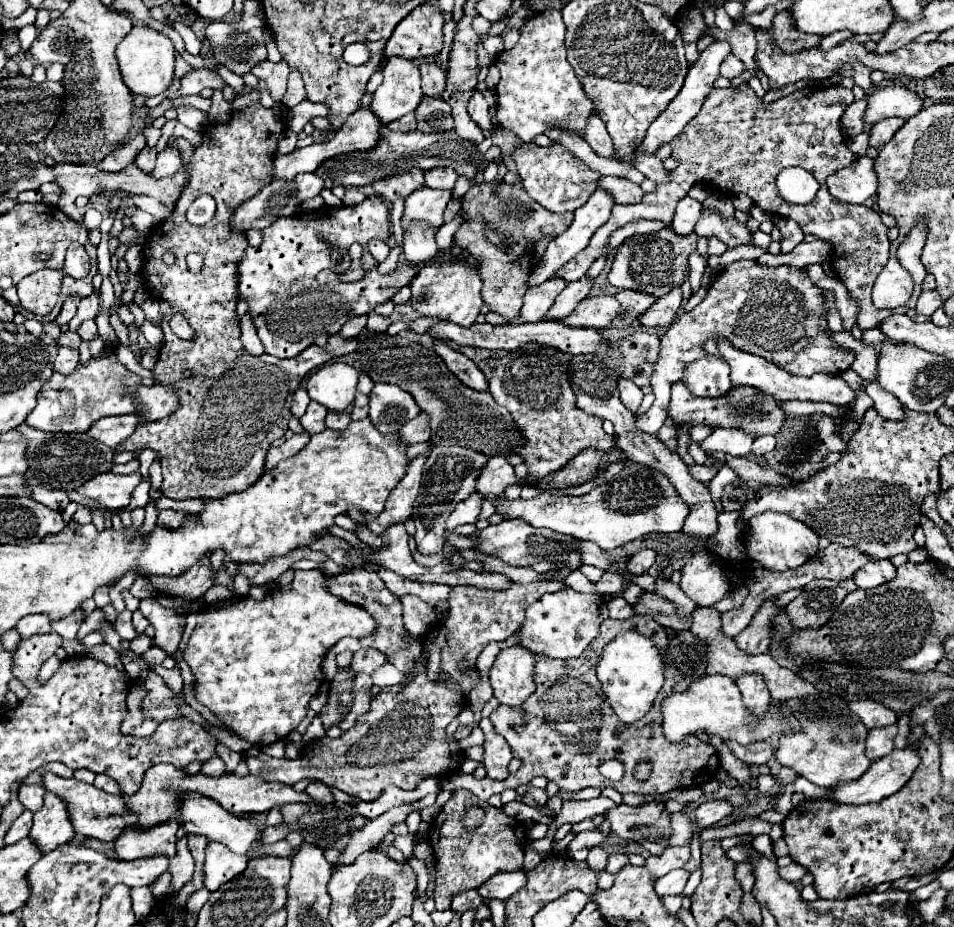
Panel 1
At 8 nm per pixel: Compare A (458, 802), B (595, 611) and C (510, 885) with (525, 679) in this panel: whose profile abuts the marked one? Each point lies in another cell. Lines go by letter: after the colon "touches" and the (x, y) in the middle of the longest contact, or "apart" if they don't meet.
A: apart
B: touches (526, 648)
C: apart

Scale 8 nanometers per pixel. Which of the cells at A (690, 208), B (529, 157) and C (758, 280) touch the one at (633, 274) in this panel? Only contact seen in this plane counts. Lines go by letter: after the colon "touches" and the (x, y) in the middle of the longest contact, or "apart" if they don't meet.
A: touches (680, 234)
B: apart
C: apart

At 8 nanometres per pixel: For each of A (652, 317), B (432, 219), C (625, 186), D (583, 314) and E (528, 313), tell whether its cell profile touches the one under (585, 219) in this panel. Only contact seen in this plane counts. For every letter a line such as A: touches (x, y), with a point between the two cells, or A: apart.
A: apart
B: apart
C: touches (607, 193)
D: apart
E: touches (540, 284)

